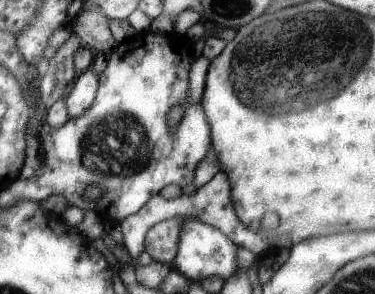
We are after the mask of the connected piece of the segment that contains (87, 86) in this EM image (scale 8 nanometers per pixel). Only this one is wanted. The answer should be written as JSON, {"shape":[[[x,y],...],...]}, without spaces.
{"shape":[[[90,68],[74,78],[72,86],[65,94],[72,118],[78,118],[95,104],[101,85],[101,74],[102,72]]]}

